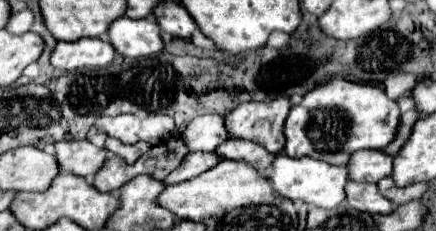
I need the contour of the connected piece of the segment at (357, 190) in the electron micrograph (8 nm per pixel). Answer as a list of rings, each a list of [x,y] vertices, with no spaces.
[[[348,182],[346,184],[346,198],[348,204],[356,210],[370,212],[370,214],[392,214],[394,212],[394,202],[386,202],[382,194],[378,194],[376,184],[358,184],[358,182]]]

